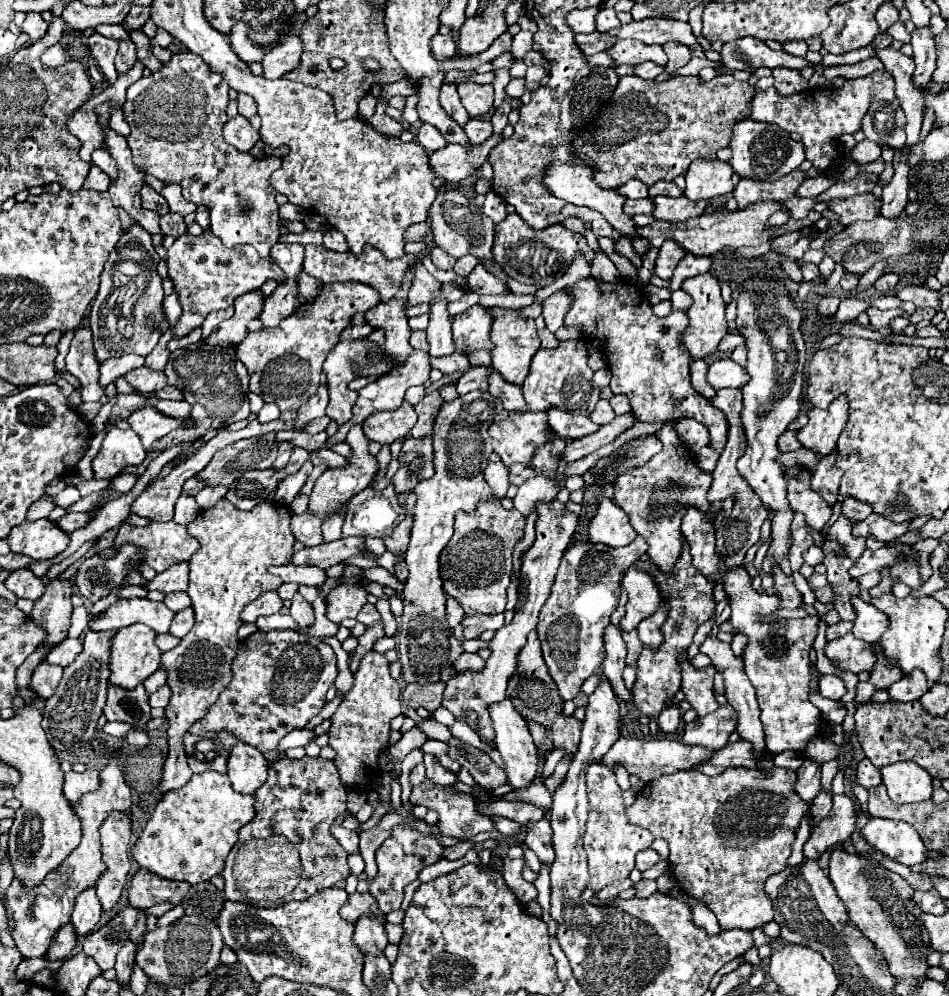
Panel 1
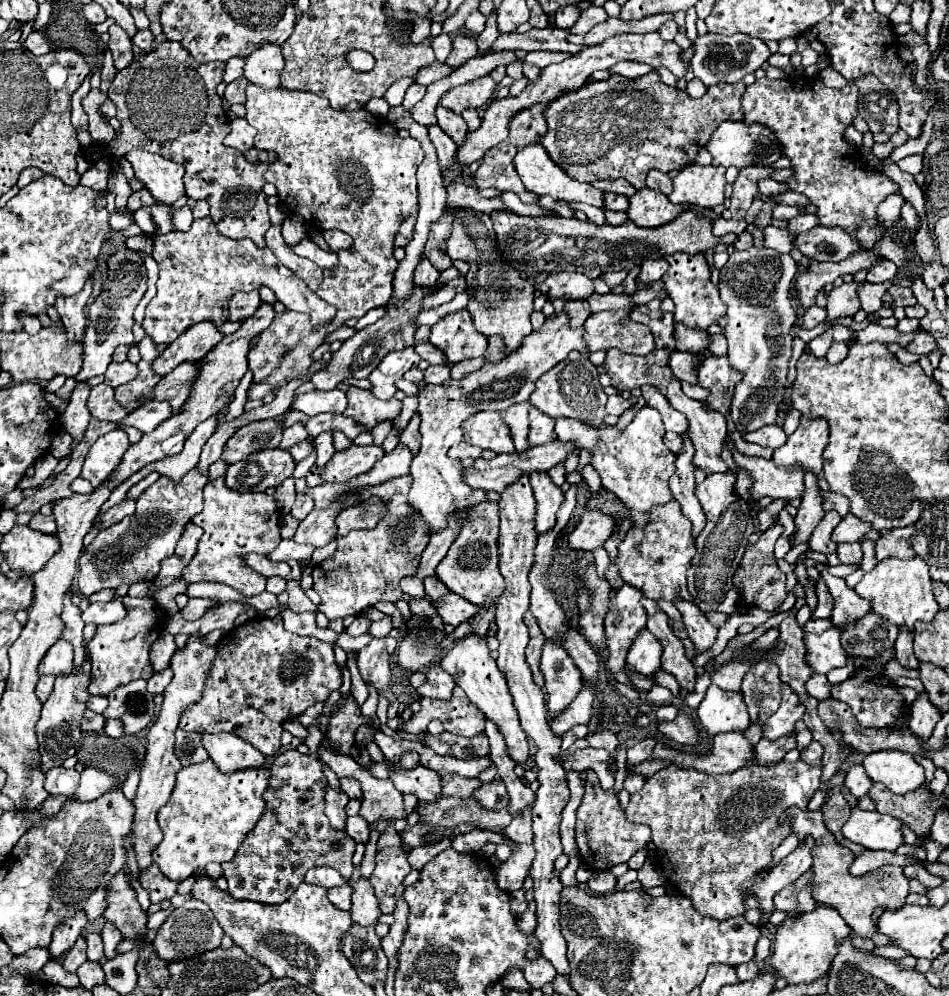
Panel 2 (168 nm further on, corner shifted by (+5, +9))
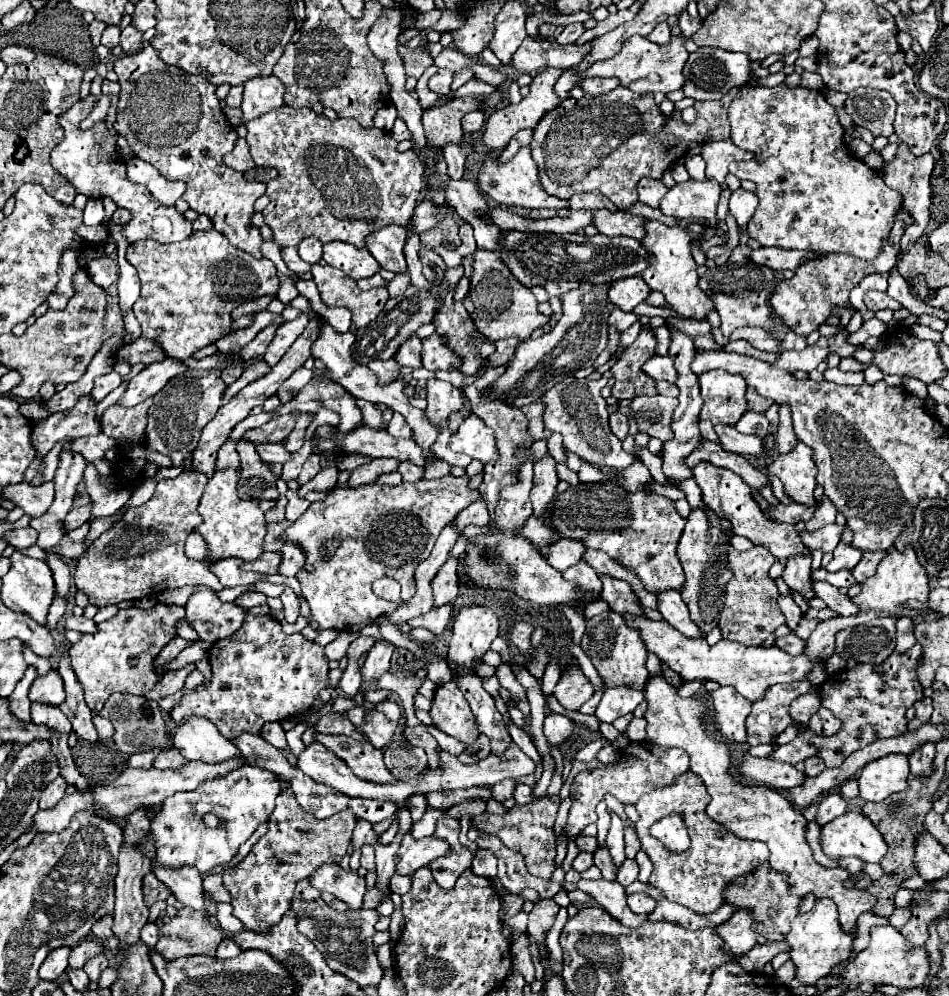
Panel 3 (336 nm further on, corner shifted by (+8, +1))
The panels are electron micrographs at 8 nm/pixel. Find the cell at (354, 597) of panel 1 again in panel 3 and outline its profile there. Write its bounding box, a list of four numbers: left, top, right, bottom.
[280,475,480,631]

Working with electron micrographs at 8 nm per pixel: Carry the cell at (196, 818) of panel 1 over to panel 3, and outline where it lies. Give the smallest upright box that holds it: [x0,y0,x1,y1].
[150,765,280,873]

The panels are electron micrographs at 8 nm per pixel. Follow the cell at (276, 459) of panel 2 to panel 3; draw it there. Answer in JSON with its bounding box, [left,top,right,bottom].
[236,439,278,499]

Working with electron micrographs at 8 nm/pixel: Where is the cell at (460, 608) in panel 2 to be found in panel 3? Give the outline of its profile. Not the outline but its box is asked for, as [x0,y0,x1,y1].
[408,605,452,635]

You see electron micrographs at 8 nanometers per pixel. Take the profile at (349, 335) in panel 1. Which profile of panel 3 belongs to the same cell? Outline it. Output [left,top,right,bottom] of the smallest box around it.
[276,369,312,403]

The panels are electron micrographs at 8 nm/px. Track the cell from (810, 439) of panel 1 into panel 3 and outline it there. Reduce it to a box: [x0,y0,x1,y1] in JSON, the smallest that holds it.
[768,443,816,505]

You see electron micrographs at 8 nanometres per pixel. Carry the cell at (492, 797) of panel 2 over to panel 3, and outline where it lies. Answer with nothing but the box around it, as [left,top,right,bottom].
[472,797,558,881]

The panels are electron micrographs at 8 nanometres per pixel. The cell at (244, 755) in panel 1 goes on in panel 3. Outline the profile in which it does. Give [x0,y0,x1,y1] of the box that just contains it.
[174,717,240,763]

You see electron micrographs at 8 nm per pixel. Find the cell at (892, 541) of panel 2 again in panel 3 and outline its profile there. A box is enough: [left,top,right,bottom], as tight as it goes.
[850,551,888,583]

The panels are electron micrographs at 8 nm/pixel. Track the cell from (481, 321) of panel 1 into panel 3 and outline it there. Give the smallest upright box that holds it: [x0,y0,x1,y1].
[422,333,462,371]

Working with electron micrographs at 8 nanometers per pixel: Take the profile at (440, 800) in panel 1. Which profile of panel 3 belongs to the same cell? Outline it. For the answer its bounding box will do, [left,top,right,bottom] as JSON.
[314,735,396,783]

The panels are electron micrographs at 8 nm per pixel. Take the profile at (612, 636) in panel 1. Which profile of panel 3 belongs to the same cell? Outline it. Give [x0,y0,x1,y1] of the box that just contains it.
[562,559,602,595]

